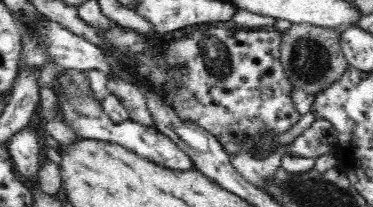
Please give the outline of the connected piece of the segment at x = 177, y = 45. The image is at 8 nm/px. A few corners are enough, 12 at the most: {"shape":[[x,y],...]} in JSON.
{"shape":[[202,25],[177,113],[232,157],[227,125],[286,132],[301,115],[278,30]]}

